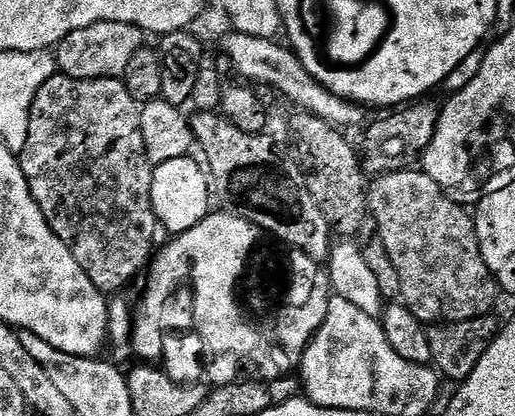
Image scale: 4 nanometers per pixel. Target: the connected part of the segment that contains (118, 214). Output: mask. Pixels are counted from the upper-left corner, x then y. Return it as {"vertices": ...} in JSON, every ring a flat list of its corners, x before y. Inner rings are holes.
{"vertices":[[54,75,51,79,47,79,47,83,43,83,43,87,39,87,39,91,35,95,35,103,29,112,29,130,19,160,31,195,35,199,35,203,39,203,47,223,55,231,55,235,59,235,59,239,63,239,63,243,67,243,67,247,71,251,71,255,75,255,79,267,83,267,83,271,87,271,91,283,95,283,95,287,99,287,102,293,113,295,112,293,116,289,123,288,141,268,144,270,150,264,155,253,153,236,159,233,159,222,151,203,151,183,155,166,147,159,143,147,141,105,133,98,131,91,127,91,124,80,116,77,75,79,64,75]]}

